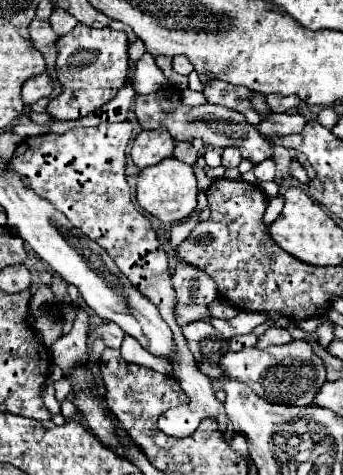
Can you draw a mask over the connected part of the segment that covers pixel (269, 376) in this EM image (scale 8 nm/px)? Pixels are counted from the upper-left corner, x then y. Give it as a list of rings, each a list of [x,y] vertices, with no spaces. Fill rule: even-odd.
[[[290,341],[286,345],[268,349],[252,347],[238,353],[228,351],[220,359],[220,365],[224,367],[224,371],[228,371],[230,379],[240,379],[242,383],[248,383],[248,387],[252,387],[262,399],[268,399],[268,403],[308,407],[312,405],[312,399],[316,397],[320,385],[324,385],[326,381],[324,363],[306,341]]]

